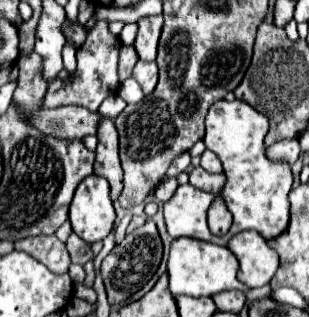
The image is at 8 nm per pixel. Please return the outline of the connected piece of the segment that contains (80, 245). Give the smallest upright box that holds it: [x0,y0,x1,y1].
[66,234,102,266]

